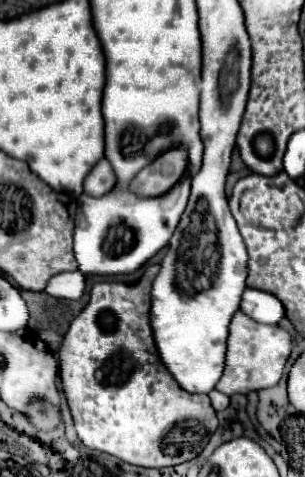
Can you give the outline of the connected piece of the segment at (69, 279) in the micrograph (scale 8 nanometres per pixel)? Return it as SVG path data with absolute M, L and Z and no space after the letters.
M72 271L72 273L60 273L60 275L54 275L46 289L44 289L48 295L56 297L56 299L70 299L70 301L76 301L82 297L84 293L84 275L80 271Z

